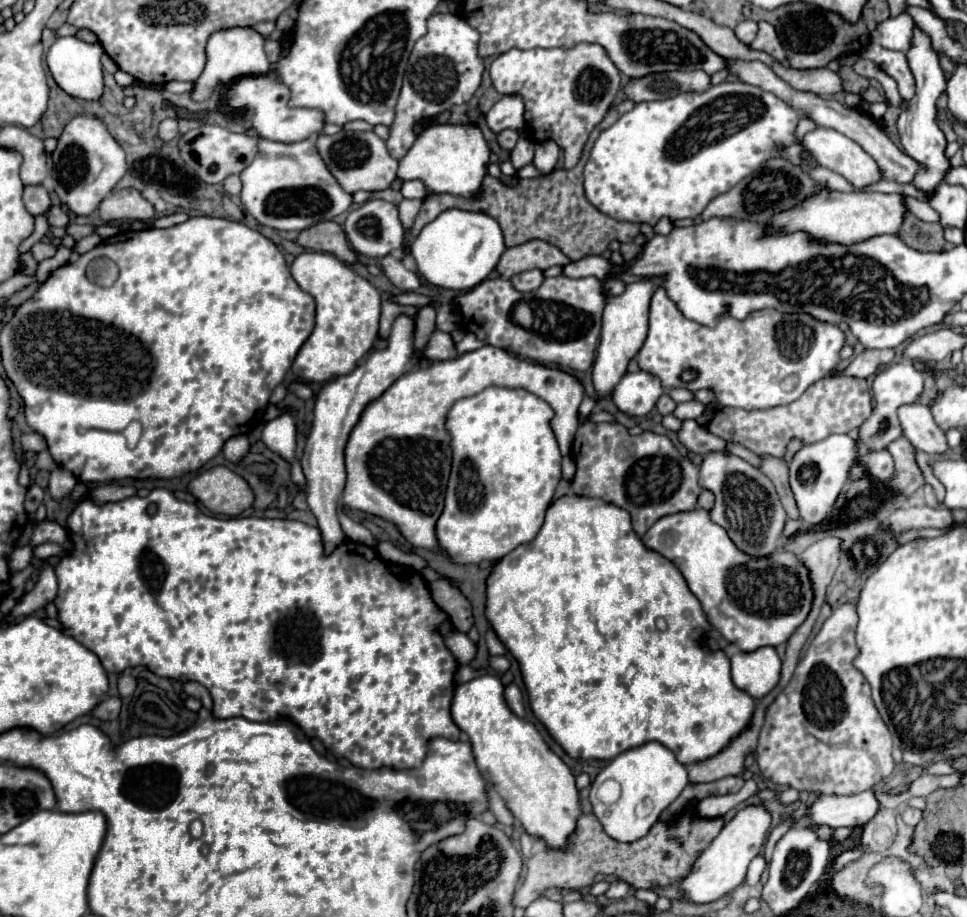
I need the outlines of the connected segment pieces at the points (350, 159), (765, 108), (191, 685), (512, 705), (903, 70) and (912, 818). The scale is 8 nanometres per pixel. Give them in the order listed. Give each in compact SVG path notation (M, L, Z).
M342 130L334 136L320 134L316 138L316 148L322 160L326 162L328 170L334 174L334 178L346 192L358 192L358 190L380 192L390 188L390 184L396 180L398 160L394 160L388 154L386 142L378 138L374 132L344 132Z
M722 82L718 86L710 86L706 92L702 94L694 94L694 92L682 92L674 98L668 100L654 100L654 102L640 102L634 106L634 110L626 112L616 124L612 124L608 130L604 130L598 140L594 142L592 154L584 166L584 190L586 190L586 198L590 200L590 204L594 204L602 214L614 218L614 220L626 220L626 222L646 222L650 226L654 226L662 216L668 216L672 222L674 220L682 220L682 218L696 218L700 216L700 212L704 212L704 208L708 206L710 200L714 200L716 196L728 192L728 188L734 188L744 176L752 174L760 164L764 164L768 158L774 156L782 156L786 160L790 160L792 164L802 164L800 160L800 152L802 146L796 144L794 138L794 128L798 124L798 112L794 108L788 108L788 104L784 104L784 100L780 100L778 96L772 96L772 92L764 92L758 86L752 84L744 84L744 82Z
M186 682L184 684L184 692L188 694L188 696L194 696L194 698L198 698L198 700L202 700L202 704L204 704L204 708L212 708L212 698L210 698L210 692L202 686L202 684L196 684L196 682Z
M510 683L504 688L504 698L506 698L508 708L510 708L516 716L524 718L524 700L522 700L522 692L520 692L520 688L518 688L516 684Z
M870 44L862 52L862 58L872 60L874 64L880 66L880 70L884 70L888 76L892 76L898 82L898 90L906 102L914 96L914 76L908 68L904 52L888 50L888 48L882 48L878 44Z
M904 808L904 810L900 812L900 816L902 816L902 820L904 820L908 826L916 826L916 824L922 820L922 812L916 810L916 808Z

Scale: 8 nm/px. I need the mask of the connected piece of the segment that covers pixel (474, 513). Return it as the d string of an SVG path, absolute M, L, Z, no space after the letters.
M490 386L470 400L458 400L446 418L452 434L452 472L446 488L444 510L436 522L436 538L442 554L456 564L478 564L482 560L496 562L516 546L536 538L544 524L544 512L554 498L562 478L558 444L550 428L552 408L526 390L506 390Z

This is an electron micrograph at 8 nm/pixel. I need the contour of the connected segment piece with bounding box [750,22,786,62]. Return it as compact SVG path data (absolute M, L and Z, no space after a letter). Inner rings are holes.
M758 22L758 26L760 26L758 36L756 36L756 40L750 46L756 48L756 50L764 50L772 58L776 58L778 62L782 62L786 58L786 50L784 50L782 42L778 40L778 34L776 34L774 26L768 24L768 22Z

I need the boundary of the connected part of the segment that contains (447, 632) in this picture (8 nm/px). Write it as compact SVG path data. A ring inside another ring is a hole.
M444 622L444 624L440 626L440 632L444 634L448 648L452 650L452 654L456 656L456 660L458 660L460 664L468 664L468 662L474 658L476 646L472 644L472 640L470 640L466 634L462 634L462 632L452 632L452 624L450 624L450 622Z

